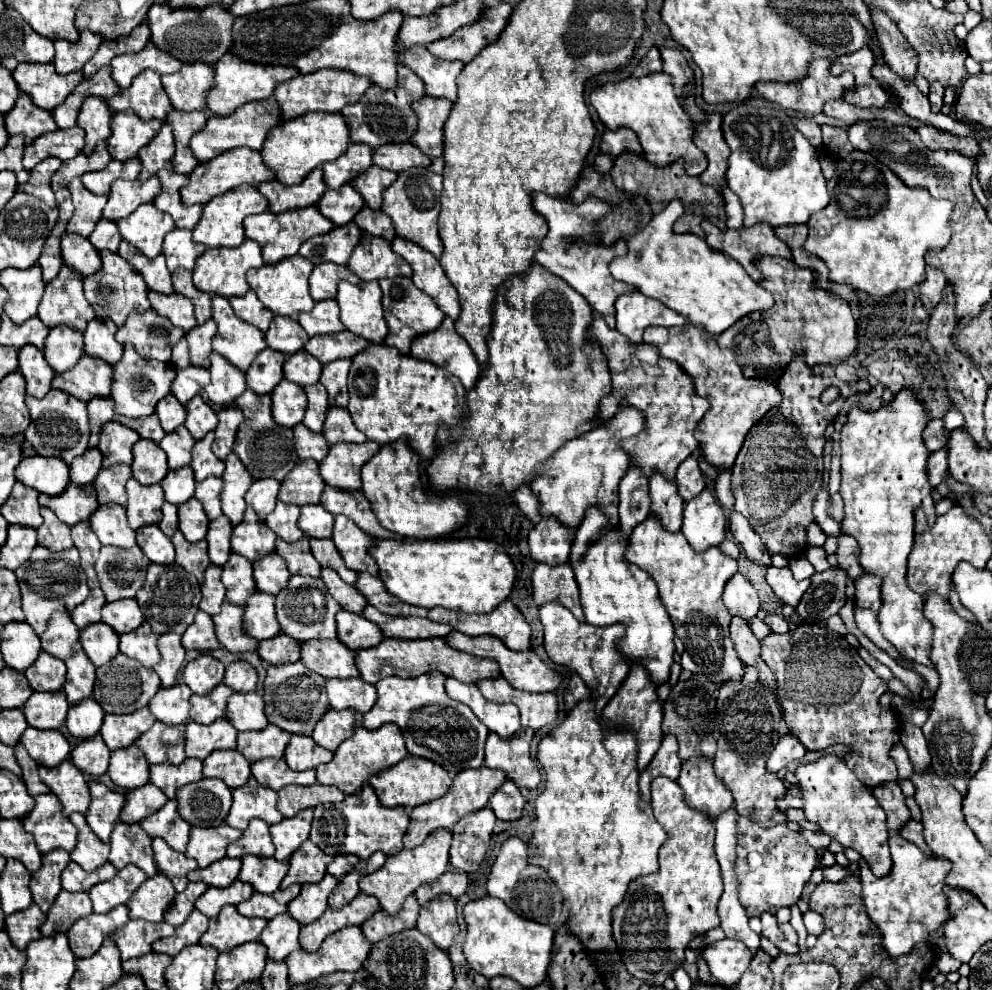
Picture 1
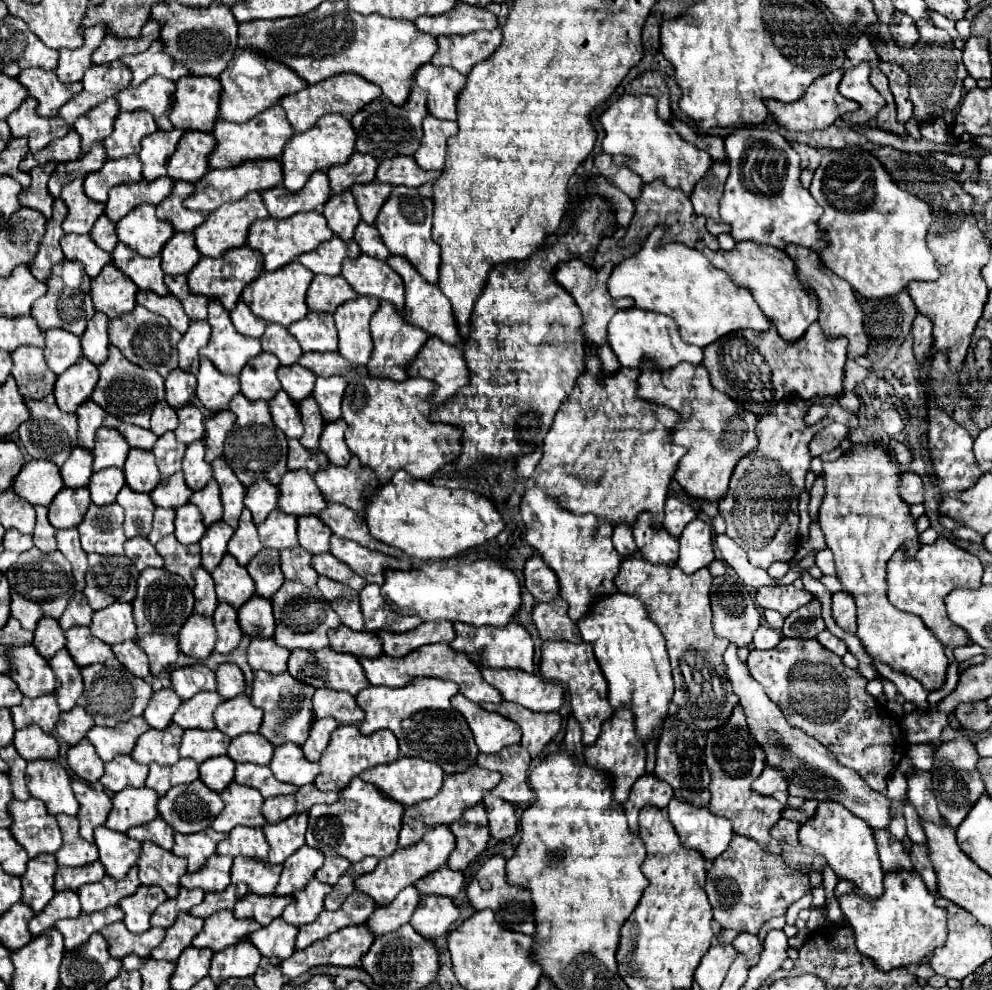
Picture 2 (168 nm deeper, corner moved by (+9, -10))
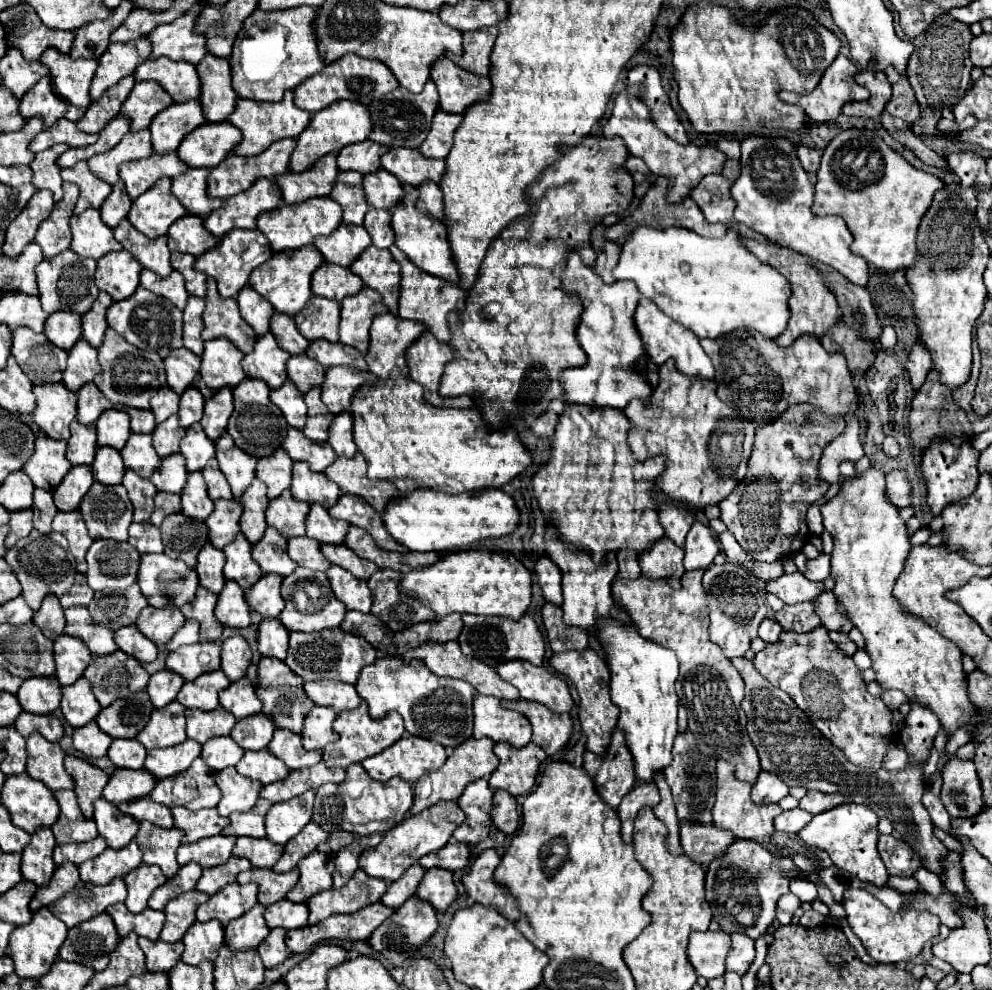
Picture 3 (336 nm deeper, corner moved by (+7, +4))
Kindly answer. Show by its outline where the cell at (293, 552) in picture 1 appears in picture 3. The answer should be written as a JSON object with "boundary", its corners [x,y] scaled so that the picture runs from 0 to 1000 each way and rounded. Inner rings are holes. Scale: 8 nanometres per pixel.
{"boundary":[[[309,541],[291,543],[289,558],[291,558],[293,566],[297,566],[301,572],[311,574],[311,576],[328,578],[334,572],[332,566],[324,560],[324,549],[320,545],[309,543]]]}

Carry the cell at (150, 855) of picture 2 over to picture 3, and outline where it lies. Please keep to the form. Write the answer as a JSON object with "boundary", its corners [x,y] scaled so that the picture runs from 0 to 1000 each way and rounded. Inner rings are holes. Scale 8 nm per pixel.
{"boundary":[[[142,830],[138,838],[138,853],[144,861],[146,873],[156,873],[164,879],[168,887],[174,887],[180,879],[176,869],[176,859],[182,855],[184,842],[178,836],[158,836],[152,830]]]}

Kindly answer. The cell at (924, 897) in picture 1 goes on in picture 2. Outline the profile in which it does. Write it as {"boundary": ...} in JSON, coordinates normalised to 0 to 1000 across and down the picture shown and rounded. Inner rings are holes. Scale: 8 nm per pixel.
{"boundary":[[[920,879],[894,881],[892,901],[886,907],[874,911],[866,903],[850,903],[846,915],[856,927],[866,962],[878,968],[884,978],[890,978],[892,982],[906,976],[928,974],[932,966],[955,949],[955,921],[943,913],[943,903]]]}

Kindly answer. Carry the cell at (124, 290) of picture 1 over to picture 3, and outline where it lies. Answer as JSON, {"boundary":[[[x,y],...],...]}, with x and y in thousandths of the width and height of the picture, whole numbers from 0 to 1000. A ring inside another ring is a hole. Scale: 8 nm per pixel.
{"boundary":[[[110,255],[98,265],[96,287],[114,303],[130,301],[140,289],[142,267],[128,255]]]}

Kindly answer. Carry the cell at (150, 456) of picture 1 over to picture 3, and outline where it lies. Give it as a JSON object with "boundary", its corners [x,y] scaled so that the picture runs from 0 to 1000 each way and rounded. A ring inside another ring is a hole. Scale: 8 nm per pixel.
{"boundary":[[[132,438],[130,446],[122,455],[122,461],[126,471],[142,479],[144,483],[150,483],[154,475],[158,475],[158,471],[162,469],[162,463],[154,455],[152,440],[146,440],[146,438]]]}

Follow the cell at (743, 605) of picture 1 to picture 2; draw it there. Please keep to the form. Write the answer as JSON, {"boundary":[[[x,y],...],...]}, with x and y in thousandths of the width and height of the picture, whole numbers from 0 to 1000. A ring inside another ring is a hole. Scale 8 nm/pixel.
{"boundary":[[[735,580],[723,582],[717,592],[717,612],[723,642],[743,653],[753,653],[759,646],[759,638],[765,634],[765,618],[753,592]]]}

